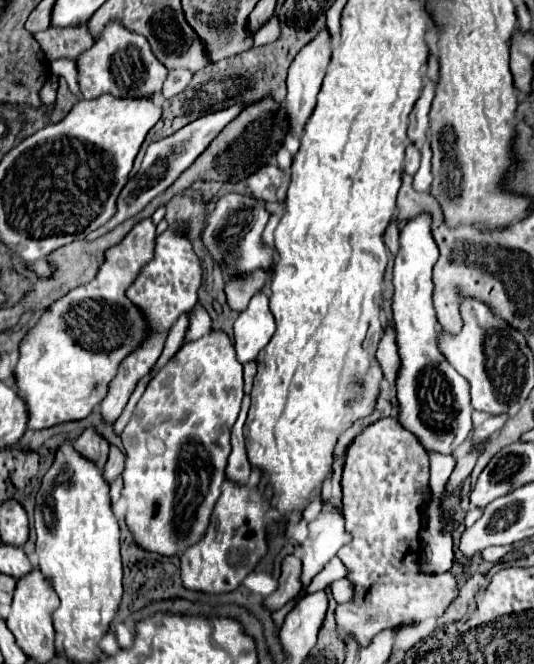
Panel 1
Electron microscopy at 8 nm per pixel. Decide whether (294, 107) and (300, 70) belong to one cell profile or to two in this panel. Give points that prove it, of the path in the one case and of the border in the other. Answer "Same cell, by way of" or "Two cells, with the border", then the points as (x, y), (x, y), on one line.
Same cell, by way of (296, 88)

